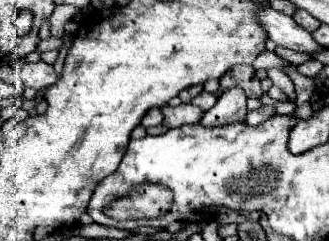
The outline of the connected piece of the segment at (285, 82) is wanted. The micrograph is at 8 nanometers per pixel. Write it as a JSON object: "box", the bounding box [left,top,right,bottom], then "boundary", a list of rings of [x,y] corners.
{"box":[268,68,296,100],"boundary":[[[272,68],[272,70],[268,70],[268,78],[290,98],[290,100],[294,100],[296,98],[296,92],[294,92],[294,84],[292,84],[292,80],[284,74],[284,72],[280,72],[280,70],[276,70],[276,68]]]}

